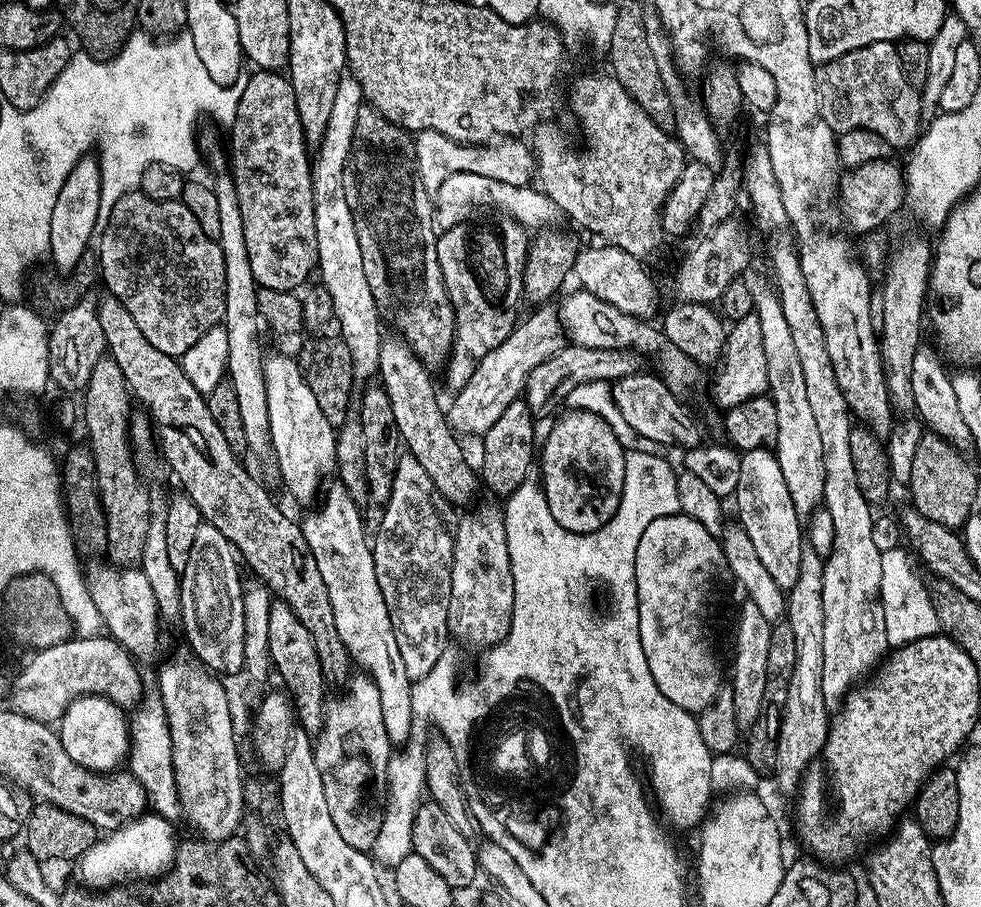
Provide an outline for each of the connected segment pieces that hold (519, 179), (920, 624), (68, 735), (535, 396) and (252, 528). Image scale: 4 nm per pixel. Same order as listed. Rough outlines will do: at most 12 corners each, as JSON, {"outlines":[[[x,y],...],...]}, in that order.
{"outlines":[[[415,133],[416,173],[434,194],[451,173],[523,188],[534,152],[520,138],[459,144]],[[885,547],[881,602],[892,646],[941,631],[933,593]],[[80,696],[58,721],[70,758],[103,774],[129,755],[125,709]],[[565,346],[534,366],[523,400],[548,416],[575,388],[641,371],[631,350]],[[96,300],[107,355],[205,524],[310,630],[325,683],[351,657],[304,529],[232,452],[207,402]]]}

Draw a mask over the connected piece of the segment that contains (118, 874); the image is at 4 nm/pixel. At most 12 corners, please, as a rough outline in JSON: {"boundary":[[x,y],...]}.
{"boundary":[[143,814],[80,857],[83,883],[107,890],[163,876],[171,820]]}

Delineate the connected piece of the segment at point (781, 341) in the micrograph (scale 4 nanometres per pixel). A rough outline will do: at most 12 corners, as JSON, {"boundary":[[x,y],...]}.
{"boundary":[[753,283],[774,451],[800,518],[824,503],[821,437],[777,293]]}

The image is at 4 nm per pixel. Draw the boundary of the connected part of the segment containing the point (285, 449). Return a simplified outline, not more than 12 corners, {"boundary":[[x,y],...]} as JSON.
{"boundary":[[262,364],[268,439],[308,504],[337,471],[337,429],[301,365]]}

